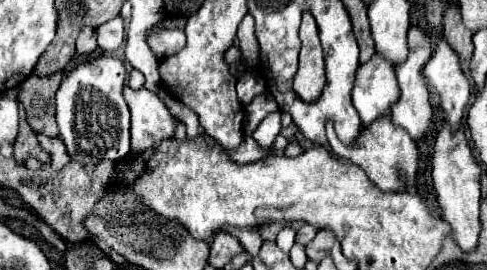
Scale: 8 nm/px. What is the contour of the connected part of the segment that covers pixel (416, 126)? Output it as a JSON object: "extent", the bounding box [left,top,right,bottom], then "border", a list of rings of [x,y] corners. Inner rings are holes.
{"extent":[391,27,433,143],"border":[[[411,27],[407,39],[409,39],[409,55],[407,55],[407,61],[401,67],[395,69],[397,81],[399,81],[399,89],[401,89],[401,97],[397,101],[397,107],[393,107],[391,121],[393,121],[393,125],[403,127],[409,133],[409,137],[417,143],[417,141],[425,139],[425,135],[429,131],[429,125],[431,125],[431,117],[433,117],[431,103],[429,103],[429,91],[427,91],[425,77],[423,77],[423,67],[429,61],[433,49],[431,49],[429,39],[425,37],[425,33],[419,27]]]}

